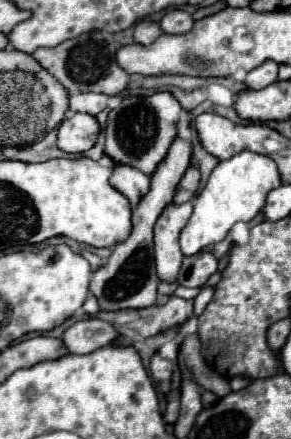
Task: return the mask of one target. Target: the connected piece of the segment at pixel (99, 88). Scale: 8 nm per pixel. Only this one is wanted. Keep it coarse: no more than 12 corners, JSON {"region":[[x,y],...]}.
{"region":[[92,30],[32,56],[70,92],[120,94],[114,36]]}

